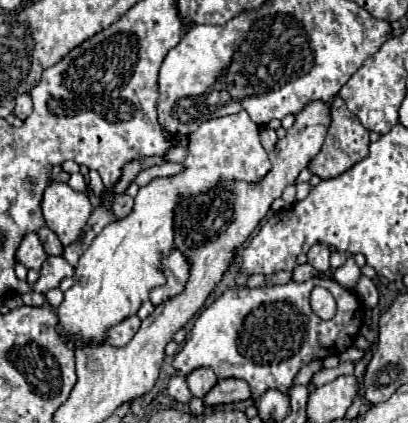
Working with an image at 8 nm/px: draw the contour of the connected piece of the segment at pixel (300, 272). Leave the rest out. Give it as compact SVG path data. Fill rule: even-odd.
M303 264L303 266L295 266L293 268L293 280L295 282L305 282L305 280L309 280L309 278L313 278L315 276L315 270L313 270L313 266L309 266L309 264Z

